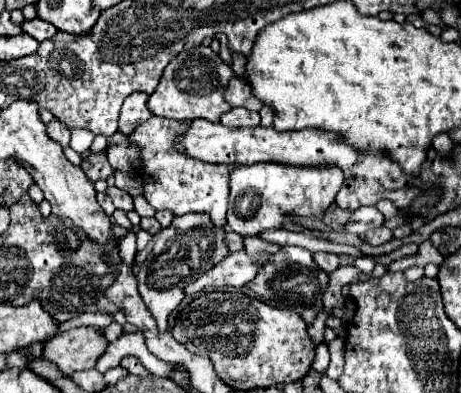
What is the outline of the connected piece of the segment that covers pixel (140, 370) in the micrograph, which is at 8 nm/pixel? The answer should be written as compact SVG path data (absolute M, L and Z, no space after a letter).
M124 357L124 359L120 361L120 367L124 367L128 373L138 375L138 377L148 377L148 375L150 375L148 369L142 365L138 357Z

